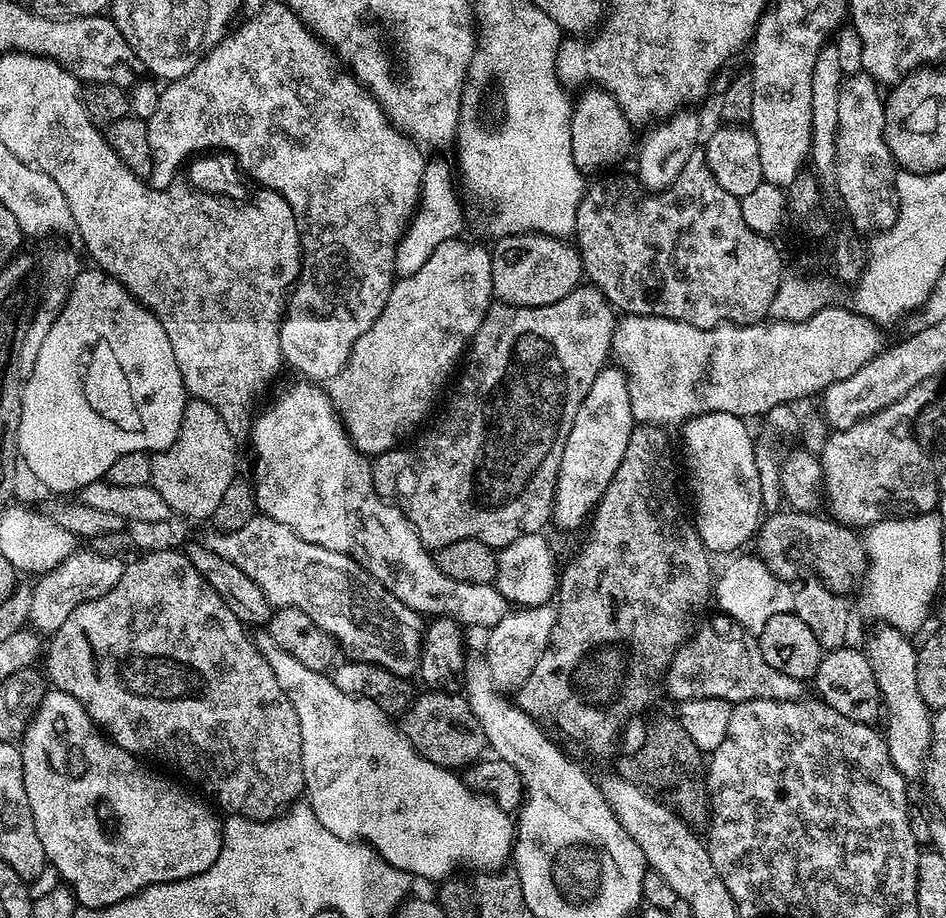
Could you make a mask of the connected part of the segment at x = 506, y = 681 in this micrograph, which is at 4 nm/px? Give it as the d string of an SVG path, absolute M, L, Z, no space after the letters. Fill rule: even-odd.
M551 603L536 605L533 608L517 607L505 614L497 625L487 633L488 652L486 659L490 674L494 674L496 687L508 690L531 677L538 662L543 660L554 640L558 627L558 612ZM548 648L548 649L547 649Z

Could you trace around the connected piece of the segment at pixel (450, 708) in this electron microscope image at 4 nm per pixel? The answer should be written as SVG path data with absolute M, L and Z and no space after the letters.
M424 690L403 715L402 731L430 762L443 768L463 770L485 755L484 731L463 695Z

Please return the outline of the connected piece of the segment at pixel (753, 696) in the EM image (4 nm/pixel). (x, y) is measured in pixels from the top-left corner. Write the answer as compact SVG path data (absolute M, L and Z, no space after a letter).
M702 632L696 638L676 653L670 674L675 701L722 698L735 706L747 700L799 700L805 695L805 681L774 670L762 658L759 639L743 640L740 636L719 636L716 632Z

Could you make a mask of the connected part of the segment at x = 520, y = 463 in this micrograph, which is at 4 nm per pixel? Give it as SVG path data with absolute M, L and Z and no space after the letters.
M581 286L575 292L571 292L566 298L554 302L550 306L538 306L537 308L519 308L516 304L493 303L489 308L484 325L476 331L472 343L467 349L467 359L472 359L468 365L463 365L460 376L460 389L444 416L444 432L432 432L424 436L413 448L397 446L388 452L381 452L372 460L372 473L374 484L383 500L394 502L401 508L404 517L416 527L416 533L425 548L435 550L450 546L450 542L462 542L463 540L481 540L486 546L497 550L522 538L523 535L543 533L547 524L552 520L552 511L558 495L560 483L560 467L566 450L566 440L570 438L570 432L574 426L574 420L578 414L578 408L590 394L590 386L594 386L594 378L609 363L610 353L613 351L612 339L618 327L617 309L608 301L607 297L595 288L595 286Z

